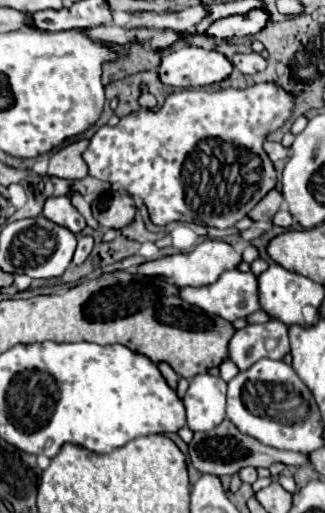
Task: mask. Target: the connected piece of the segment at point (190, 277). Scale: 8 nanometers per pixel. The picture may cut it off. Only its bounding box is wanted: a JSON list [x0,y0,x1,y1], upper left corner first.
[138,240,242,288]

